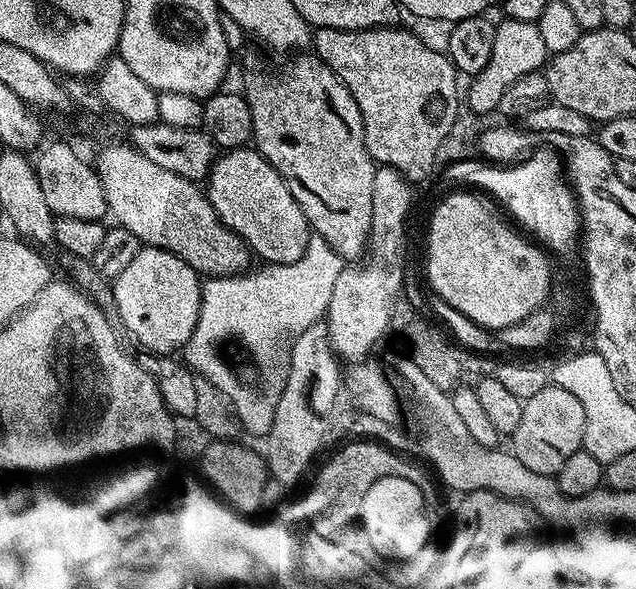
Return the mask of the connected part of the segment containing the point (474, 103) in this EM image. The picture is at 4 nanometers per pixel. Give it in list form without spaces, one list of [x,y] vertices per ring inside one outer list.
[[[502,18],[497,23],[495,46],[491,48],[491,58],[487,66],[478,75],[468,80],[469,92],[464,92],[463,99],[469,102],[469,107],[477,115],[489,115],[496,112],[503,101],[503,93],[519,81],[519,77],[527,77],[527,73],[535,73],[544,68],[550,58],[547,45],[543,45],[543,37],[539,34],[537,24],[531,21],[515,21]]]

